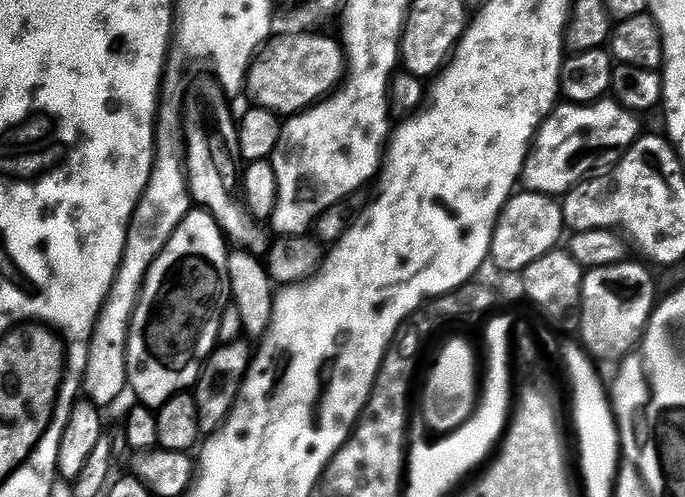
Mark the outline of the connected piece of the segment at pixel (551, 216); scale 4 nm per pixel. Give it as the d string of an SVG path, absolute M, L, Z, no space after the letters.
M527 190L517 191L509 199L492 230L490 260L499 271L519 272L559 245L556 243L564 232L564 212L556 203L551 196Z

